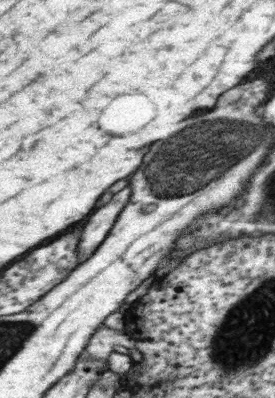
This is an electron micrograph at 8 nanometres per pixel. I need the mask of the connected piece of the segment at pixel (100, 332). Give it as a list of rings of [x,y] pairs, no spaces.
[[[103,325],[97,329],[92,337],[90,337],[88,348],[86,349],[87,357],[94,359],[95,361],[101,359],[101,361],[106,361],[104,364],[107,364],[108,355],[114,351],[114,346],[122,346],[127,350],[138,348],[137,341],[130,339],[130,337],[128,337],[128,335],[125,335],[122,330],[110,329],[109,327]]]

